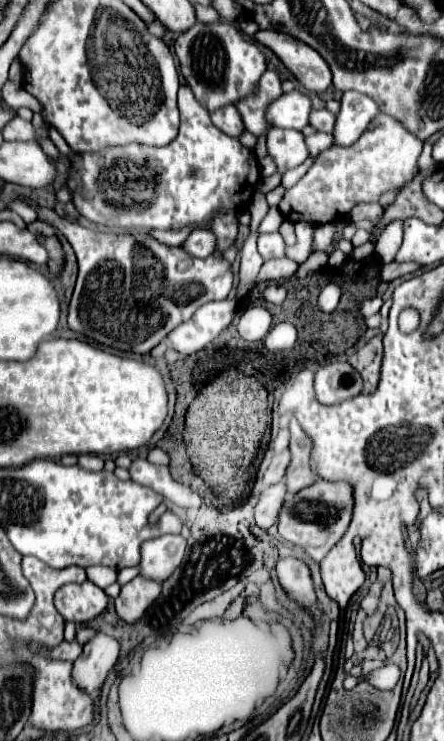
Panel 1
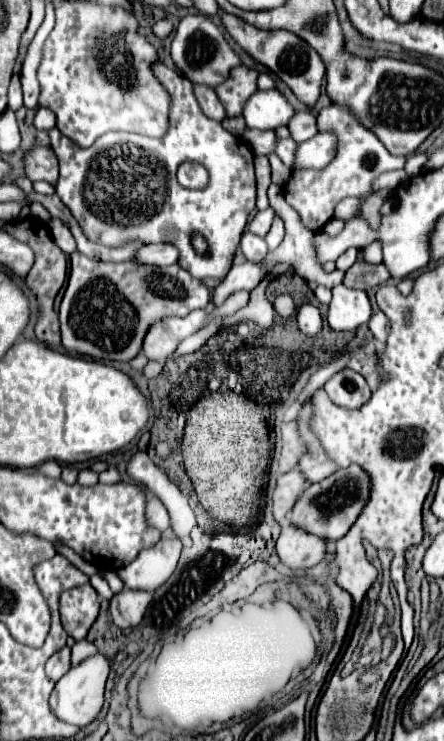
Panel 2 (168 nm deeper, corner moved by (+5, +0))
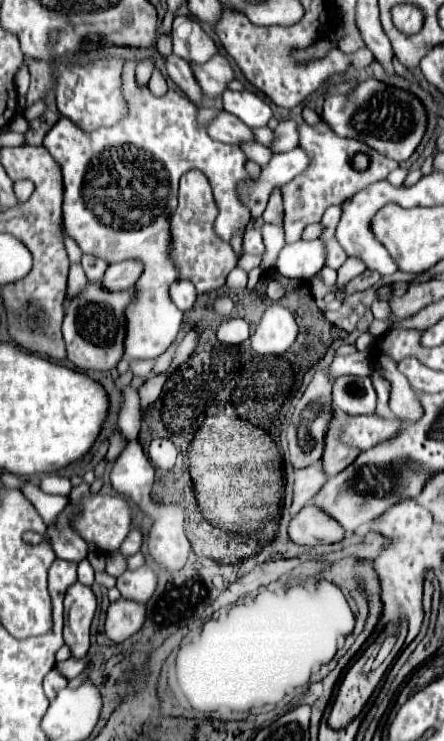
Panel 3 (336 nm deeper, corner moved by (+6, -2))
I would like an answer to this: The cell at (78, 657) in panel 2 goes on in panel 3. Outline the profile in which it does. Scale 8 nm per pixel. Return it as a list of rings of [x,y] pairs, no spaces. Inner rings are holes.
[[[69,658],[69,660],[65,660],[65,662],[59,662],[55,668],[57,668],[67,680],[71,680],[71,678],[75,678],[77,674],[81,674],[81,670],[85,668],[85,662],[83,662],[83,660]]]

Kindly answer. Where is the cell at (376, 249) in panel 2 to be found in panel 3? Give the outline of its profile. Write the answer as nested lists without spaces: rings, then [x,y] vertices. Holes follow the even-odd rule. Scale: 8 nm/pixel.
[[[347,258],[345,264],[341,266],[341,270],[337,270],[337,286],[343,290],[347,286],[347,282],[351,282],[355,276],[359,276],[365,270],[367,268],[359,258]]]

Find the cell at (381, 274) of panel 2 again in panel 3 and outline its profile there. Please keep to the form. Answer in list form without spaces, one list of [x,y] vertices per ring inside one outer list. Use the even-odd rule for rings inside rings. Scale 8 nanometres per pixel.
[[[367,270],[367,272],[359,274],[357,278],[353,278],[353,280],[347,284],[347,294],[367,290],[367,288],[375,286],[379,280],[381,280],[381,274],[377,274],[377,272],[369,272],[369,270]]]

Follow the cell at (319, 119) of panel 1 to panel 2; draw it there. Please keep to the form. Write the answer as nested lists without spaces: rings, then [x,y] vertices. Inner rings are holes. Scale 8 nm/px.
[[[296,112],[294,120],[290,120],[288,124],[292,138],[296,142],[304,142],[310,140],[316,132],[318,132],[318,124],[316,124],[316,116],[312,112]]]

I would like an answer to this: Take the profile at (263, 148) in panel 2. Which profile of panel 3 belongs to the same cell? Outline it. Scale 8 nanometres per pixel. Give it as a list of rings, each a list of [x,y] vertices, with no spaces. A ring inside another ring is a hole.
[[[221,110],[221,112],[209,122],[207,134],[209,134],[213,140],[227,142],[227,144],[239,144],[239,142],[245,142],[245,140],[253,140],[251,130],[249,130],[239,118],[233,118],[233,114],[229,114],[229,112],[225,112],[225,110]]]

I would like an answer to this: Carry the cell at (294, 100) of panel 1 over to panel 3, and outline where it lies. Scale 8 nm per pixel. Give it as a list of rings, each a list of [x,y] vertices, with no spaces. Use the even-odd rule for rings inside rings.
[[[225,90],[223,92],[223,108],[231,114],[235,114],[243,124],[247,124],[249,128],[261,128],[267,126],[269,118],[273,116],[269,104],[259,98],[253,92],[231,92]]]

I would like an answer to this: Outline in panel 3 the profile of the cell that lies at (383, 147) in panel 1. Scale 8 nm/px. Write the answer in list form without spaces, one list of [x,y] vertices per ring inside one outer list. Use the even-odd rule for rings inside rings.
[[[321,122],[317,126],[299,124],[297,130],[299,130],[299,148],[309,156],[309,166],[305,168],[305,172],[295,176],[289,184],[281,186],[281,196],[283,196],[283,206],[285,206],[285,236],[289,244],[299,240],[307,224],[319,222],[323,212],[331,204],[341,204],[347,198],[351,198],[357,190],[377,180],[385,180],[387,174],[399,166],[395,160],[385,158],[383,154],[369,148],[367,144],[361,144],[359,140],[341,138],[333,134],[327,122]],[[359,152],[369,156],[369,168],[365,172],[357,172],[353,168],[353,156]]]

